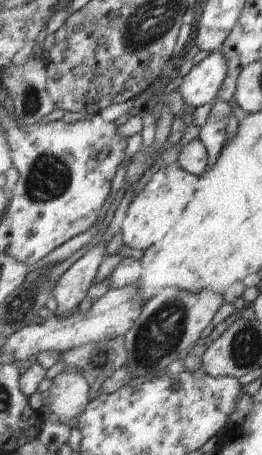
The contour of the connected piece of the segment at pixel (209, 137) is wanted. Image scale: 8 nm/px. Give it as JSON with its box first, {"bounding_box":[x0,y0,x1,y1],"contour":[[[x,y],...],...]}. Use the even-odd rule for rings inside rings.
{"bounding_box":[193,100,232,172],"contour":[[[214,100],[203,126],[193,130],[193,136],[203,143],[207,153],[207,166],[203,172],[207,172],[215,164],[219,151],[226,143],[225,126],[227,126],[232,109],[232,104],[223,100]]]}

